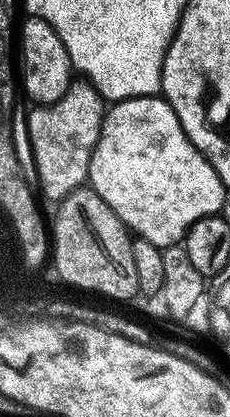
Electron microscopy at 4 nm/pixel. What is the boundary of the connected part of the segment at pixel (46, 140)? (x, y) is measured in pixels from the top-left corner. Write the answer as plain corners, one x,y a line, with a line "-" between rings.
73,82
57,102
41,104
30,109
27,116
27,140
39,175
37,188
52,202
58,202
88,183
89,162
101,134
105,101
92,84

